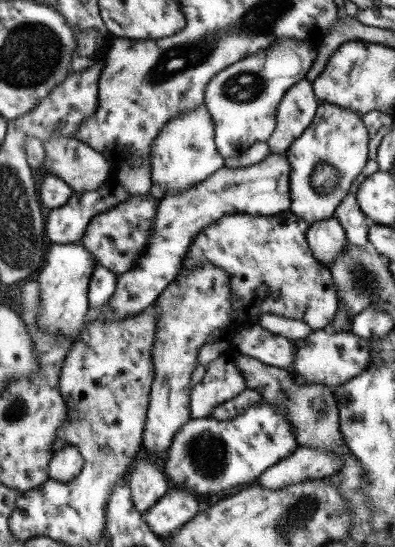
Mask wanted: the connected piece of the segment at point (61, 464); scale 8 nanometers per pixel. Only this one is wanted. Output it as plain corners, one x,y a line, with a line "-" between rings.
66,445
53,451
48,477
55,483
66,483
74,479
83,468
85,459
74,445

